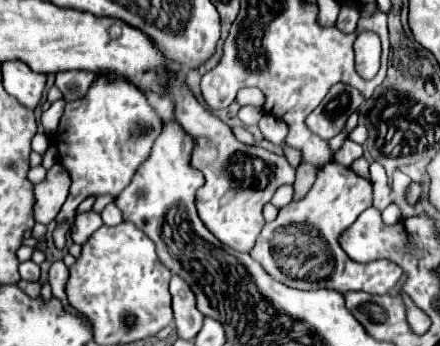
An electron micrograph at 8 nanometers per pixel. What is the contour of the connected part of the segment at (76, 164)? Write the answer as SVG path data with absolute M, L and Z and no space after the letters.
M97 75L83 99L65 105L59 127L51 137L57 147L57 161L71 177L69 197L57 215L57 229L53 233L57 249L65 247L65 233L75 219L77 205L91 195L111 195L117 199L131 183L139 165L149 159L161 131L163 121L157 111L149 105L147 97L125 79L109 81L105 75Z

